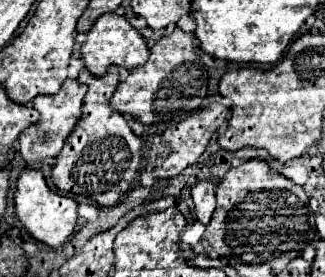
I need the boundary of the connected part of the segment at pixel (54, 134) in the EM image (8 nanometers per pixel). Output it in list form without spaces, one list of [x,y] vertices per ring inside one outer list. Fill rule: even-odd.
[[[66,79],[62,89],[56,95],[34,97],[32,105],[40,113],[40,119],[32,127],[24,129],[24,133],[18,137],[20,155],[24,157],[26,163],[34,163],[34,161],[42,161],[42,159],[52,159],[52,157],[56,157],[60,153],[62,143],[66,141],[66,137],[70,135],[70,131],[74,129],[74,125],[80,119],[84,95],[86,95],[86,85],[80,85],[76,79]]]

